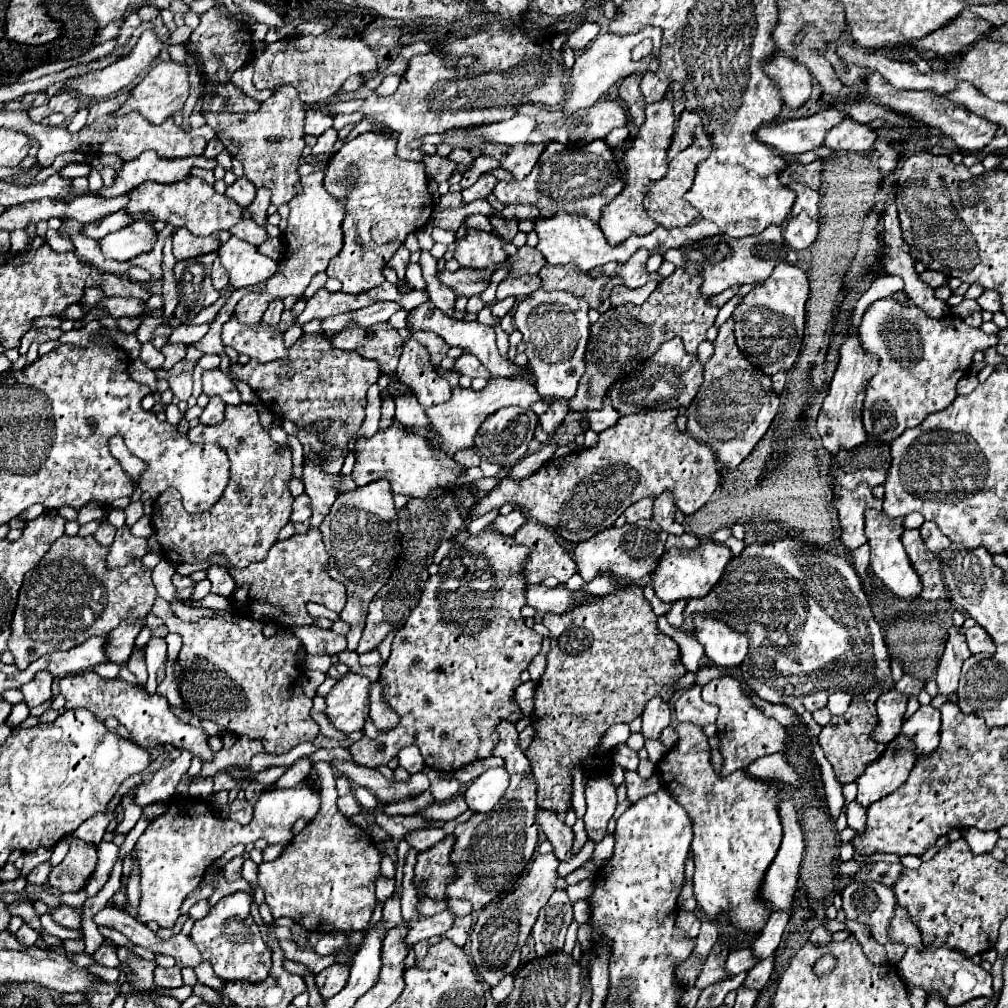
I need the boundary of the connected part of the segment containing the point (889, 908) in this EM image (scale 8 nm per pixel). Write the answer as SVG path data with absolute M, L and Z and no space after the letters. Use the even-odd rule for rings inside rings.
M876 881L850 883L842 891L842 909L846 919L866 925L872 937L886 947L886 957L890 963L900 961L900 957L906 953L904 945L894 943L888 937L888 921L894 915L894 905L894 891Z

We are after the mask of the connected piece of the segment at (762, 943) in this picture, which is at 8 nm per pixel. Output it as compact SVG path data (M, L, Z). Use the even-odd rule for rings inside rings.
M774 911L770 915L766 927L762 929L762 933L756 937L756 941L752 945L752 951L758 959L766 959L774 953L774 949L780 943L780 937L782 937L782 931L784 931L788 919L790 919L790 911Z

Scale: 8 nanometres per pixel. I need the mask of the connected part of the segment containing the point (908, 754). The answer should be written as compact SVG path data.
M898 735L886 745L884 755L868 765L866 773L858 777L858 797L856 801L866 809L870 803L886 797L906 783L916 759L912 753L912 741L904 735Z

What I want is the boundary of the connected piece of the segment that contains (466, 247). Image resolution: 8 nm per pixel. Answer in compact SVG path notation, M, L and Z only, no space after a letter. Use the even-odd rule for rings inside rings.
M466 229L466 235L456 245L454 259L462 267L486 269L490 265L502 263L506 259L506 253L502 249L500 237L496 237L494 233L484 233L478 229Z

